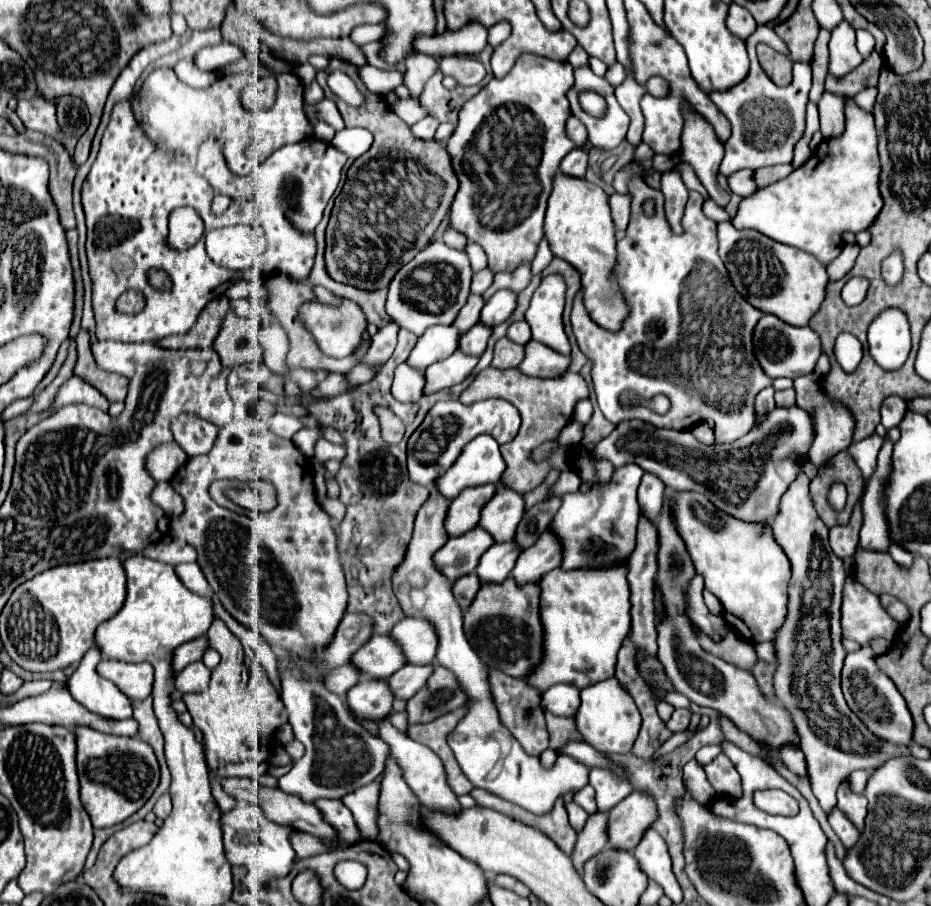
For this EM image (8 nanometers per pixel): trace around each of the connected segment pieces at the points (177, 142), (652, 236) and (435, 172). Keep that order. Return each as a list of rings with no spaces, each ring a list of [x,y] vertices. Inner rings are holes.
[[[157,68],[143,82],[137,96],[131,100],[133,116],[145,136],[153,140],[163,152],[179,152],[189,160],[195,160],[199,142],[215,138],[221,144],[221,152],[227,166],[237,176],[251,174],[251,166],[267,160],[277,148],[289,142],[301,142],[313,134],[313,126],[303,112],[305,86],[291,72],[275,72],[277,76],[277,100],[269,112],[249,112],[241,104],[243,74],[229,74],[215,80],[205,90],[195,90],[183,84],[173,68]]]
[[[633,178],[629,192],[633,196],[631,220],[627,236],[617,242],[615,276],[631,306],[631,314],[623,322],[621,332],[613,334],[593,324],[583,308],[581,292],[577,292],[571,312],[577,344],[593,362],[591,376],[599,408],[613,424],[619,424],[621,420],[643,420],[655,428],[689,430],[699,422],[711,422],[715,442],[735,442],[745,436],[757,420],[757,392],[771,386],[771,378],[763,372],[753,352],[753,328],[763,312],[753,308],[733,288],[729,272],[717,254],[717,224],[701,212],[703,196],[699,192],[689,192],[683,216],[683,236],[671,232],[663,216],[663,194],[659,190],[649,188],[643,178]],[[645,200],[655,202],[655,214],[651,218],[643,212]],[[685,354],[687,368],[681,364]],[[701,378],[703,382],[709,382],[709,388],[697,392],[691,382]],[[623,390],[633,390],[643,400],[663,394],[669,398],[671,408],[663,416],[643,406],[623,408],[619,404],[619,394]],[[725,396],[731,396],[735,404],[743,398],[741,410],[733,410],[731,406],[729,412],[723,412],[725,404],[721,398]]]
[[[331,60],[325,70],[317,72],[317,82],[325,90],[325,98],[337,104],[345,126],[361,126],[369,130],[375,140],[373,146],[351,164],[347,174],[349,182],[343,186],[341,196],[337,196],[335,200],[327,224],[329,244],[325,250],[325,268],[335,282],[373,292],[387,288],[397,270],[431,242],[439,224],[449,214],[449,208],[453,204],[451,200],[455,196],[453,188],[457,188],[457,178],[443,174],[451,172],[445,170],[451,168],[449,158],[443,166],[439,166],[443,162],[443,146],[433,140],[415,138],[411,126],[405,124],[385,104],[383,96],[367,94],[367,104],[361,108],[351,108],[341,98],[337,98],[327,86],[327,76],[333,70],[343,70],[345,74],[349,74],[363,90],[365,84],[357,74],[357,66],[351,66],[343,60]]]

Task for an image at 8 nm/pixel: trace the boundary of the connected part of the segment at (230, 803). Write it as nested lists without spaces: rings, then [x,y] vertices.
[[[219,776],[213,780],[213,784],[211,784],[211,792],[213,792],[213,796],[215,796],[215,802],[219,804],[219,808],[225,812],[229,812],[229,808],[234,808],[235,799],[233,796],[229,796],[223,788],[221,788],[221,782],[219,782]]]

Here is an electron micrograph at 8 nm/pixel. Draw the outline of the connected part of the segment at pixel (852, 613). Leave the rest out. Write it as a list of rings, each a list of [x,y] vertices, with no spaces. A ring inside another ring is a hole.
[[[849,578],[845,584],[841,612],[843,636],[861,646],[869,646],[873,638],[885,638],[891,642],[897,636],[899,622],[881,608],[879,596],[869,592],[855,578]]]

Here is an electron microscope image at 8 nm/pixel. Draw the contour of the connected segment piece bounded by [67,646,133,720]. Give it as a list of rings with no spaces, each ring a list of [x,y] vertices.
[[[95,646],[83,656],[77,670],[67,682],[71,696],[99,716],[113,720],[131,718],[133,710],[129,698],[121,694],[117,686],[113,686],[109,680],[97,674],[95,668],[99,662],[101,662],[101,650]]]

